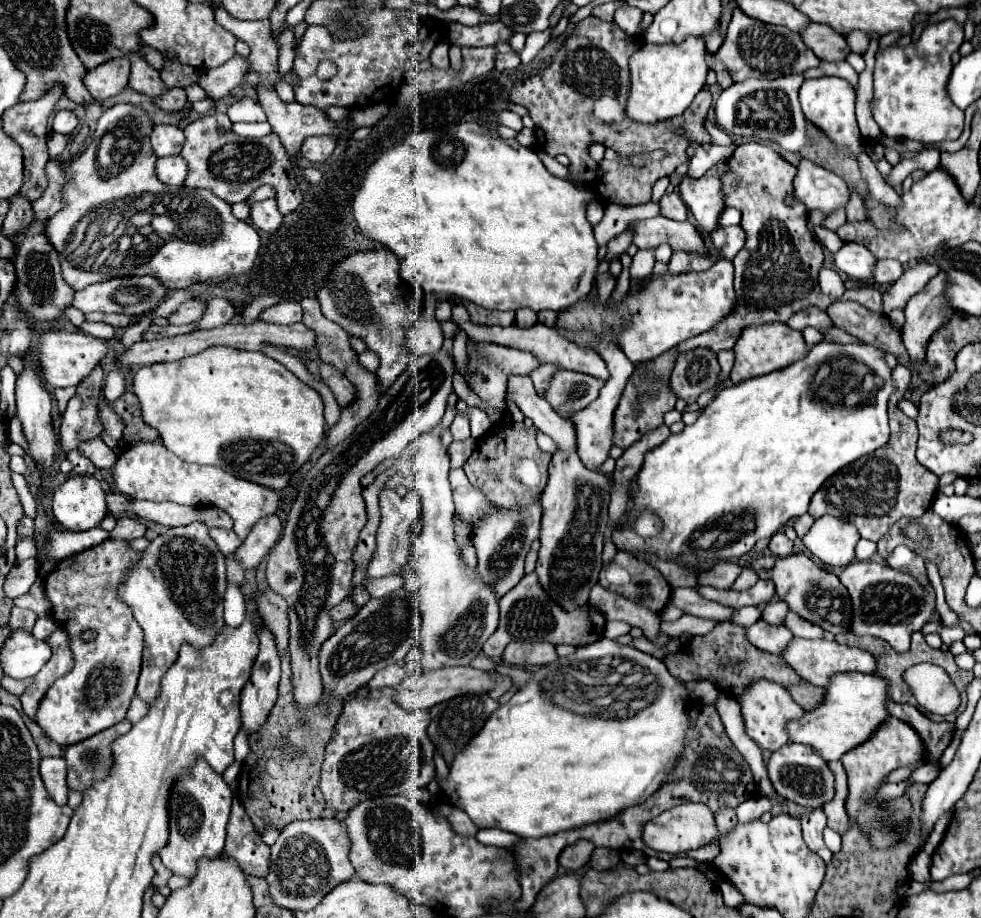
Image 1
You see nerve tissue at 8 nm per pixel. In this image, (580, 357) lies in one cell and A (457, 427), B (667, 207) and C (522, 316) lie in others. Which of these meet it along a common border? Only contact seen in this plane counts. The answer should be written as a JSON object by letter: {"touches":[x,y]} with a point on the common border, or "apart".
{"A":"apart","B":"apart","C":{"touches":[524,327]}}

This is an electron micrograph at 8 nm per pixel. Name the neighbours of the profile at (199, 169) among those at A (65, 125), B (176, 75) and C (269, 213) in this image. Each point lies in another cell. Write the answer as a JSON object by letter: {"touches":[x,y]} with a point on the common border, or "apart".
{"A":"apart","B":"apart","C":{"touches":[278,207]}}

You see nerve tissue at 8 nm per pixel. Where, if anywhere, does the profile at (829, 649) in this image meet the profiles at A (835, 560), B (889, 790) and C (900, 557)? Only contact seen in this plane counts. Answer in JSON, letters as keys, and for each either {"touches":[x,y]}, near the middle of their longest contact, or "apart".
{"A":"apart","B":"apart","C":"apart"}

